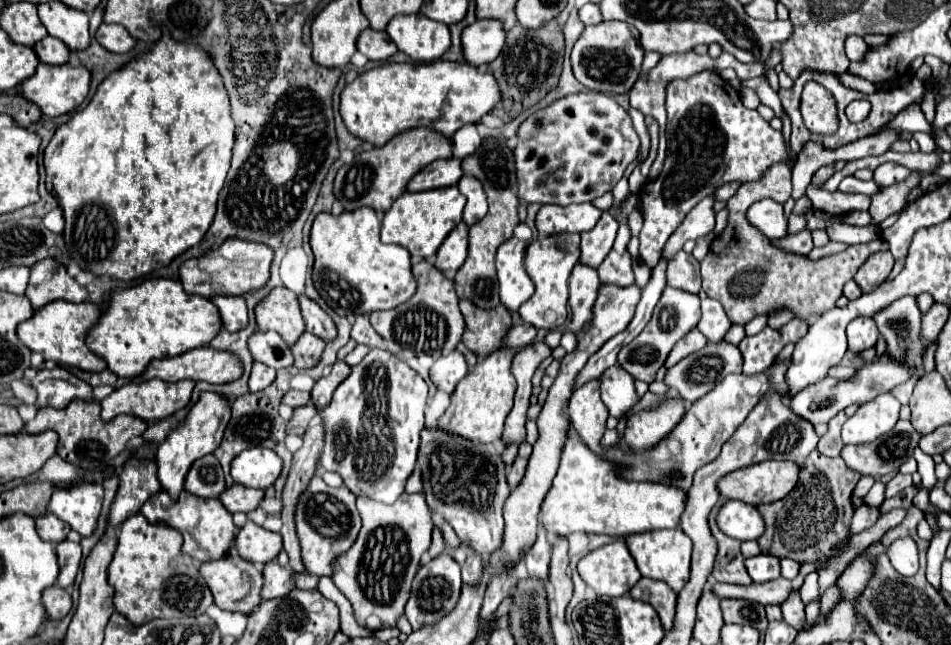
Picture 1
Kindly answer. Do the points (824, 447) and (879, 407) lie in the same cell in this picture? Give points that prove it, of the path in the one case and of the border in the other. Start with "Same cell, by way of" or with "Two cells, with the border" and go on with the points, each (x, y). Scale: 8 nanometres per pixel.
Two cells, with the border (845, 444), (842, 440), (842, 426), (845, 424), (845, 421), (849, 419), (849, 417), (852, 417), (855, 414), (855, 411), (857, 411), (858, 406)

